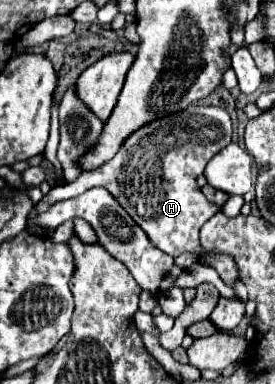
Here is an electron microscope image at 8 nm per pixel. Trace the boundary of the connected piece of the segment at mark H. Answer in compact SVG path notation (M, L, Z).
M190 105L184 111L152 121L146 127L132 133L122 145L122 149L116 153L116 157L104 163L102 167L90 173L80 173L80 177L76 177L76 181L72 183L52 187L52 191L44 195L42 201L36 205L36 211L40 213L40 209L48 209L48 205L76 197L86 189L102 185L144 229L144 233L148 235L152 245L156 245L156 249L168 253L170 257L194 253L198 257L198 263L216 269L220 279L232 287L240 279L234 259L228 253L204 249L200 245L198 235L200 227L212 215L220 213L222 207L212 205L196 183L196 177L204 171L206 163L230 141L232 121L226 109Z

